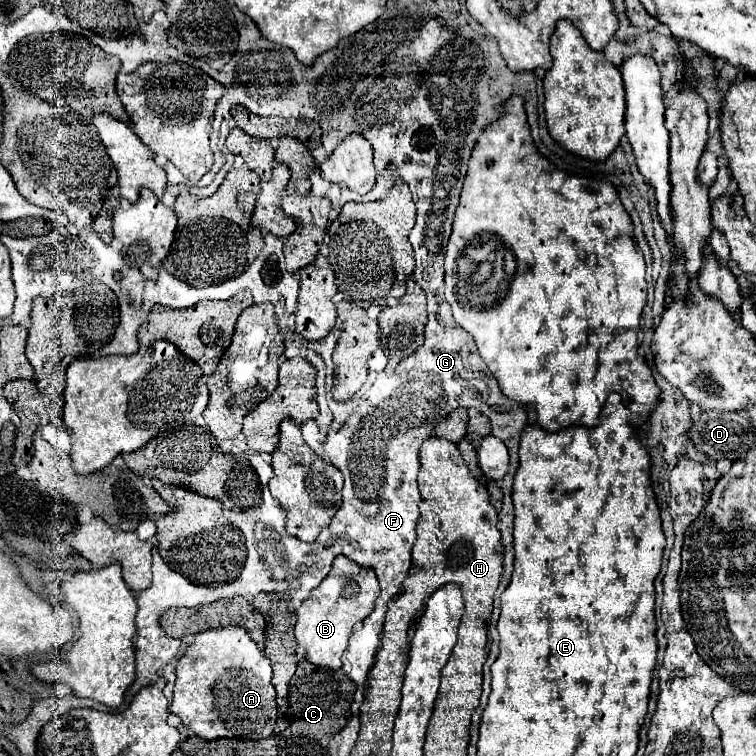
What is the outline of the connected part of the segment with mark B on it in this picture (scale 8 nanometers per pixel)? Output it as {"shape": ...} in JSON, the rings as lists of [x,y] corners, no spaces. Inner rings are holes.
{"shape":[[[337,555],[333,561],[331,573],[321,581],[319,587],[297,609],[295,635],[299,645],[307,651],[307,661],[319,667],[339,669],[341,655],[347,649],[347,639],[357,621],[363,621],[371,611],[379,595],[379,583],[371,567],[359,567],[355,561],[345,555]],[[343,605],[343,607],[341,607]]]}

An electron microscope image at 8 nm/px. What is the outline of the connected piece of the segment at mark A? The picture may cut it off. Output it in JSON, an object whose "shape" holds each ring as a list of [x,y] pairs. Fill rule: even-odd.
{"shape":[[[221,627],[197,633],[195,643],[187,647],[177,663],[177,679],[169,709],[179,715],[191,733],[207,741],[219,737],[265,739],[273,729],[265,729],[263,723],[273,723],[275,727],[277,719],[271,663],[267,663],[267,657],[259,657],[255,641],[243,627]]]}

